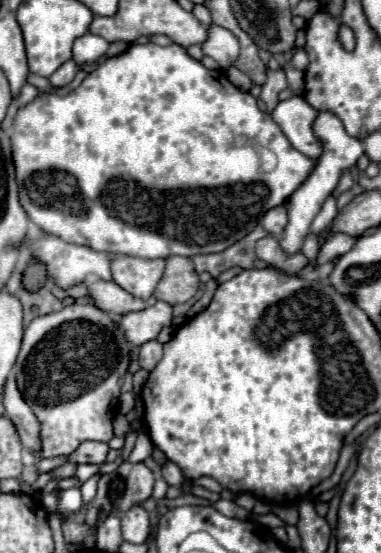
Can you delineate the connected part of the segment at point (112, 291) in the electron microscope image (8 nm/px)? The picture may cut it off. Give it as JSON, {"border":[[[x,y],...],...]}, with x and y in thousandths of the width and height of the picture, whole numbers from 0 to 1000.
{"border":[[[252,506],[231,514],[236,535],[247,539],[247,550],[262,561],[278,564],[299,564],[310,571],[331,568],[331,564],[352,564],[352,561],[378,561],[383,546],[346,535],[341,528],[331,528],[325,521],[315,521],[304,510],[278,510],[278,506]]]}

